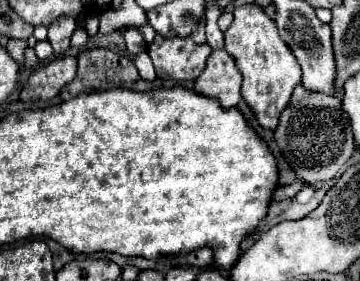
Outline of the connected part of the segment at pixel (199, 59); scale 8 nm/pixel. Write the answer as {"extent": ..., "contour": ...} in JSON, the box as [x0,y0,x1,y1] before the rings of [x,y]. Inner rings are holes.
{"extent":[147,32,213,82],"contour":[[[157,32],[147,52],[155,64],[157,78],[179,82],[199,78],[213,50],[207,44],[195,44],[191,38],[177,36],[175,32],[167,36]]]}

